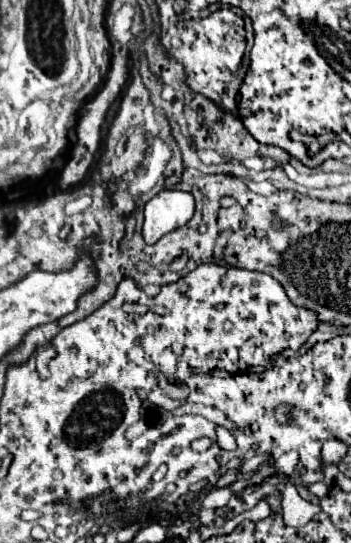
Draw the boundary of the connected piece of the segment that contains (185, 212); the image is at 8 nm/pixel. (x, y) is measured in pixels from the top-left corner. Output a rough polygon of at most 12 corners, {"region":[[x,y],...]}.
{"region":[[162,190],[146,204],[142,236],[151,245],[194,216],[194,196]]}

